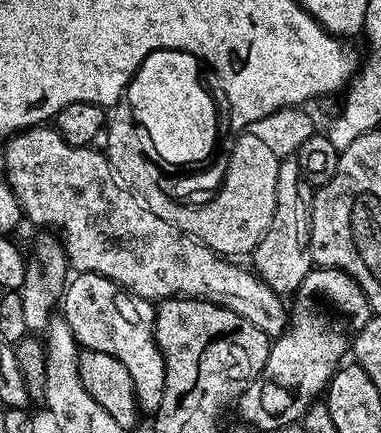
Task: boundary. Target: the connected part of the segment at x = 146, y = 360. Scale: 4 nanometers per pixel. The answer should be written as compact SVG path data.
M85 272L75 273L67 281L60 299L60 314L66 318L79 347L96 352L108 352L108 356L116 356L116 360L120 360L120 364L128 368L128 376L132 376L139 411L146 413L147 410L147 415L150 416L157 414L160 400L164 400L164 376L166 375L164 356L154 339L154 311L155 307L147 299L128 292L124 287L117 286L104 276Z

